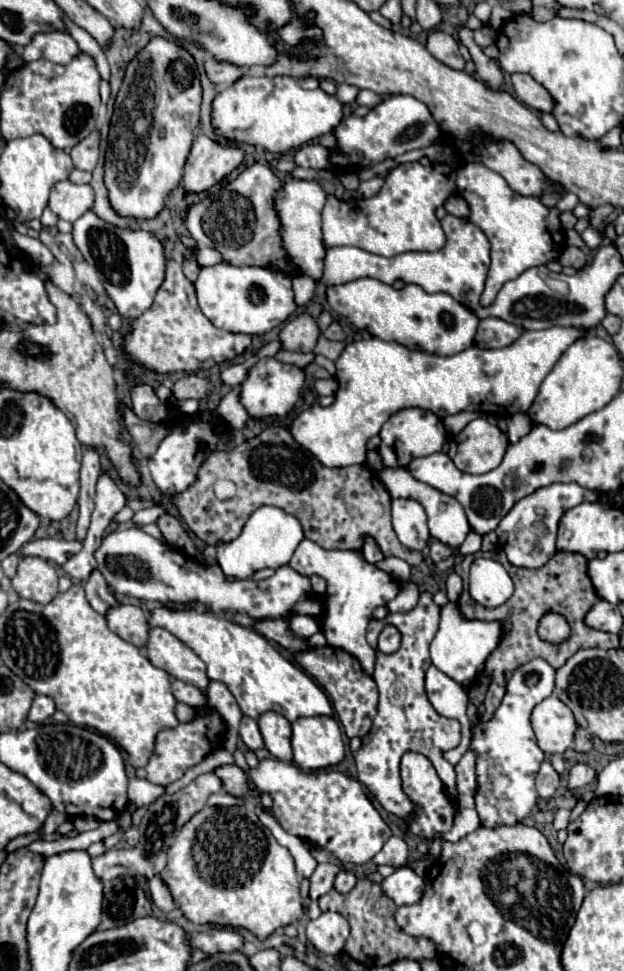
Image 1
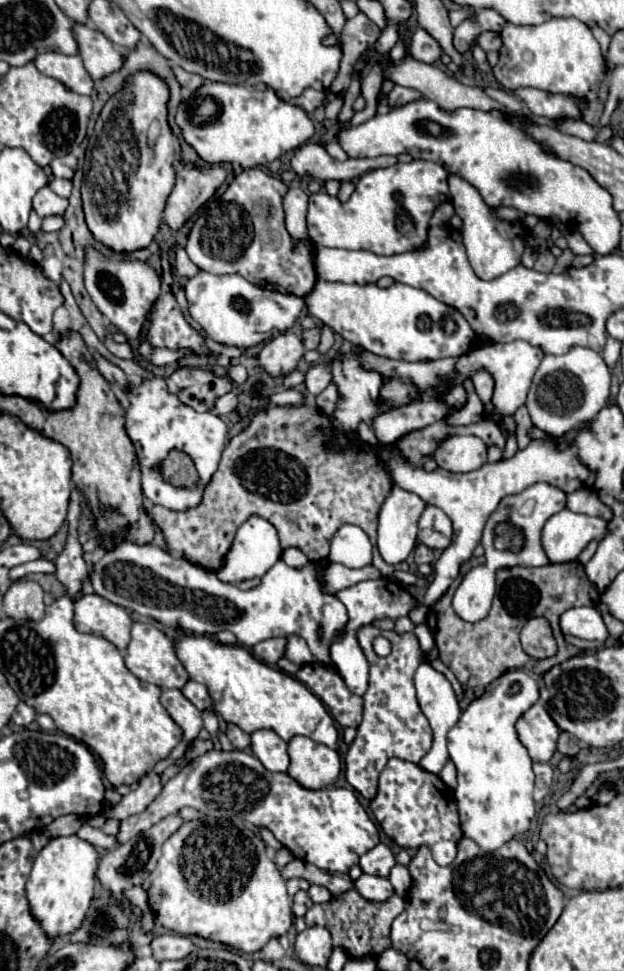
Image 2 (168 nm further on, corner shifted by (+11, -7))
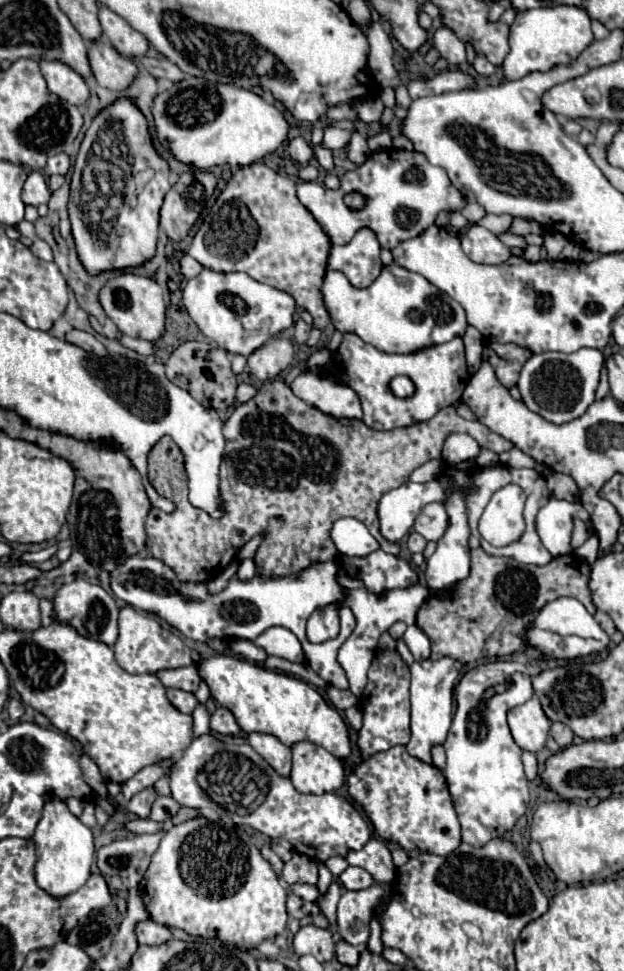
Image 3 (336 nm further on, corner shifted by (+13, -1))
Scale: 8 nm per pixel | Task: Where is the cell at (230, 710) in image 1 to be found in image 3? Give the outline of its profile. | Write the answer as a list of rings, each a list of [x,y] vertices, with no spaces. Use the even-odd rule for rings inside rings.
[[[194,666],[176,668],[176,670],[160,670],[156,676],[162,680],[162,684],[166,688],[180,688],[180,690],[186,690],[192,694],[200,686],[200,676],[198,676]]]

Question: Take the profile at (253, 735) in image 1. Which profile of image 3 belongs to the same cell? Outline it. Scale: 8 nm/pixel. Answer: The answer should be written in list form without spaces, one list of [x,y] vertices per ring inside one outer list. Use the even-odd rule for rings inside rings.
[[[218,708],[218,710],[212,714],[212,718],[210,718],[210,728],[216,730],[216,732],[220,732],[220,734],[224,734],[224,736],[234,736],[234,738],[242,736],[242,730],[240,730],[234,714],[232,714],[230,710],[226,710],[226,708]]]

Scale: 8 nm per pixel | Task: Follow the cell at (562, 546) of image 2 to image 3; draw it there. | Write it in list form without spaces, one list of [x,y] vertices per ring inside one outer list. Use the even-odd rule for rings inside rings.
[[[550,498],[548,504],[536,516],[536,530],[544,544],[544,548],[552,556],[570,554],[570,538],[574,530],[574,518],[584,522],[590,520],[590,514],[584,510],[580,502],[566,502]]]

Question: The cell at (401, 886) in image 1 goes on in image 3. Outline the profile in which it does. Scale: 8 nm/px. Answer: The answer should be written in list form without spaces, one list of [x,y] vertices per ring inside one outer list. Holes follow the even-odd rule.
[[[348,866],[340,876],[338,880],[342,882],[342,886],[346,890],[364,890],[364,888],[370,888],[374,884],[374,880],[370,878],[370,874],[366,874],[366,870],[362,868],[356,868],[356,866]]]

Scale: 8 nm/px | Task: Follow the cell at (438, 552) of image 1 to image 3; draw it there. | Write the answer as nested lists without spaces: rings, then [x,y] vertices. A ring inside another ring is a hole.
[[[410,532],[408,550],[414,554],[414,552],[424,552],[424,548],[426,548],[426,538],[422,538],[418,532]]]

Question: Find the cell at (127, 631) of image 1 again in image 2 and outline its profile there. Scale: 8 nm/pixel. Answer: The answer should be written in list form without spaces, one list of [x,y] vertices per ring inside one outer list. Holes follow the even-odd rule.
[[[82,594],[74,602],[74,626],[78,632],[90,632],[110,640],[120,652],[130,640],[130,614],[98,594]]]

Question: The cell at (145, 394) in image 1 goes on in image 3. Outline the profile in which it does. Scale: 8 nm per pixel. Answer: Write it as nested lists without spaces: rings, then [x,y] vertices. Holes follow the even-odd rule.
[[[72,330],[72,332],[68,332],[66,334],[66,340],[70,342],[70,344],[76,344],[76,346],[80,346],[82,350],[86,350],[86,352],[92,352],[92,354],[96,354],[96,356],[100,356],[100,358],[104,358],[104,356],[108,356],[108,352],[106,352],[106,348],[92,336],[92,334],[88,334],[88,332],[82,332],[82,330]]]

